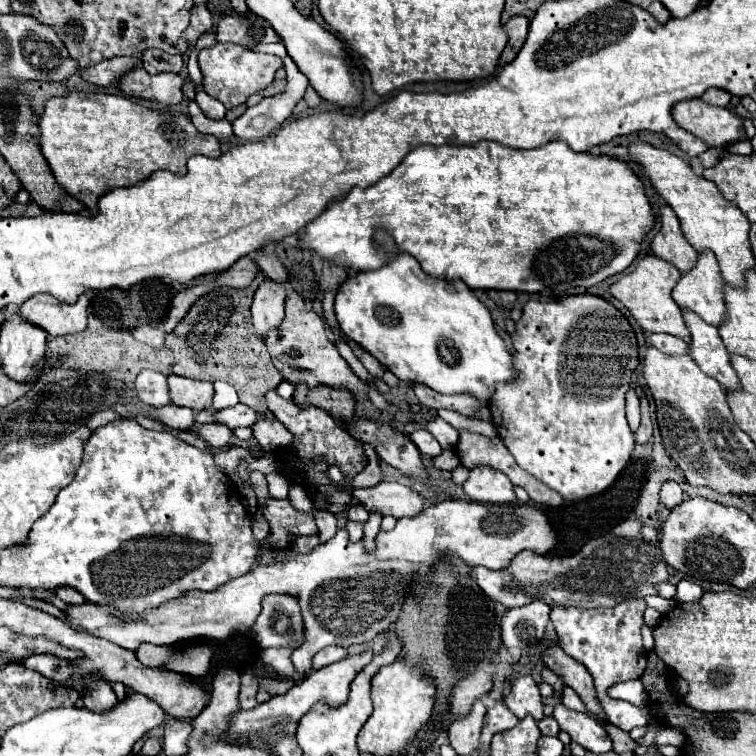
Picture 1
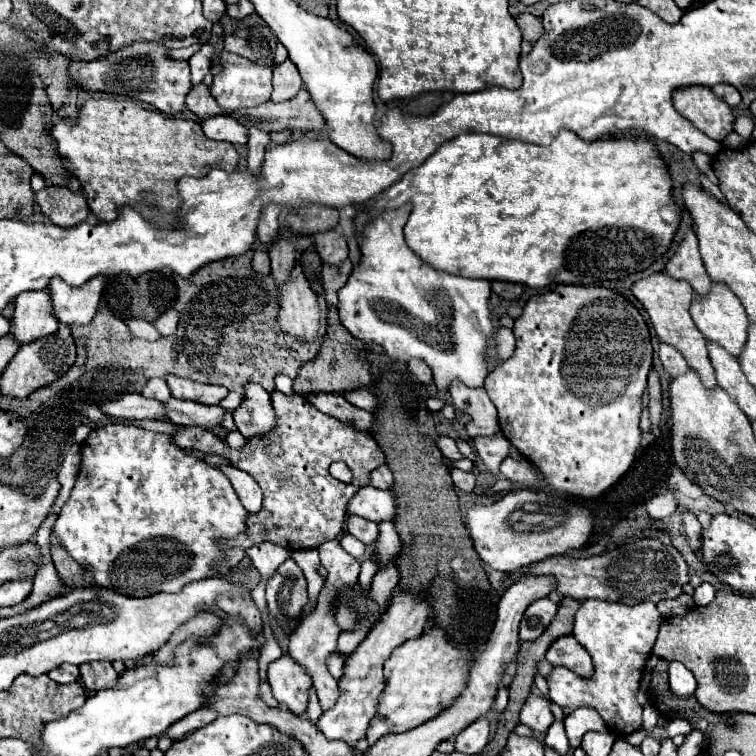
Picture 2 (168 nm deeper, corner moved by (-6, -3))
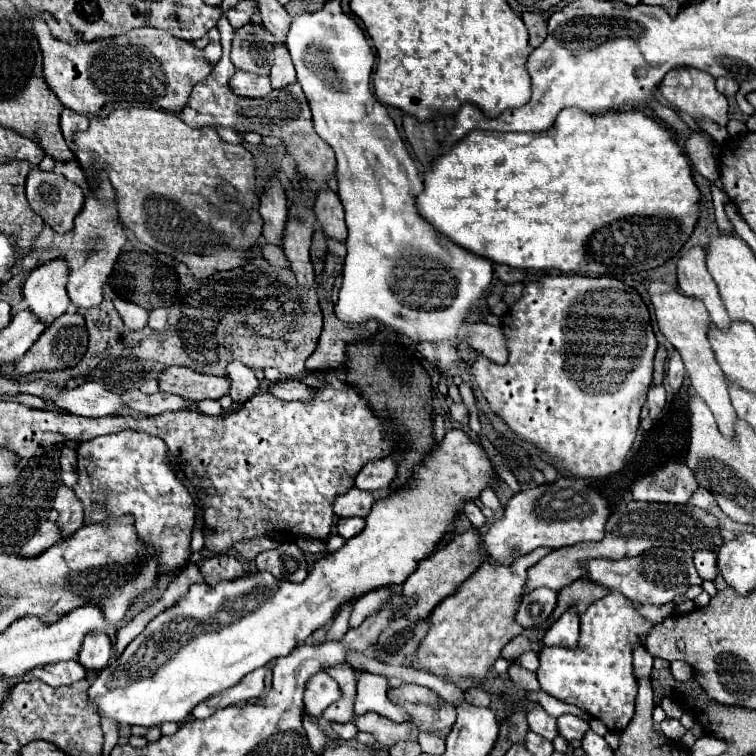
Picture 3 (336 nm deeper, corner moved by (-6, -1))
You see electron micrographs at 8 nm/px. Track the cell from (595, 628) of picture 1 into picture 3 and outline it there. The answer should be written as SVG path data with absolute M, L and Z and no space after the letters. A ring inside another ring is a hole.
M610 591L580 615L580 641L576 649L543 647L539 652L538 681L542 691L580 707L590 717L600 719L610 731L622 733L634 719L638 691L632 675L632 651L634 645L644 643L650 629L652 623L640 615L628 597Z

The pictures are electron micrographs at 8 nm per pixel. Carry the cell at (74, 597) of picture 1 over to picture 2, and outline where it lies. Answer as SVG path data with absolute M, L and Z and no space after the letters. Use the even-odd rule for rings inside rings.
M58 545L52 547L52 559L54 559L56 571L58 571L58 575L60 575L60 579L64 583L68 583L68 585L80 585L84 569L80 565L76 565L76 561L72 561L72 557L68 557L64 553L64 549L60 549Z

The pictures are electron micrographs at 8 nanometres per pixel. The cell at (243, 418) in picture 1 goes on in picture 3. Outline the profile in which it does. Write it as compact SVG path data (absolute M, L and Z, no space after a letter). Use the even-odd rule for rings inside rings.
M138 389L126 391L124 393L124 403L130 409L134 409L142 415L162 415L166 411L184 411L184 409L194 407L194 401L184 399L180 395L174 395L174 393L158 391L158 393L152 393L152 395L146 395Z

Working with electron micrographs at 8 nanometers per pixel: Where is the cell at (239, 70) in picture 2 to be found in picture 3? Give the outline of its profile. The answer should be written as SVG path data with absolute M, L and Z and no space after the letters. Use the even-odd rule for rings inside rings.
M236 69L236 73L232 75L230 89L240 97L266 97L272 91L270 77L262 77L240 69Z

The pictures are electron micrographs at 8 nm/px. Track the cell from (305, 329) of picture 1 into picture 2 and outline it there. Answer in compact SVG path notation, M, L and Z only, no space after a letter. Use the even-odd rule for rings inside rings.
M296 261L288 281L282 285L282 307L278 313L278 323L282 331L312 341L318 333L320 309L316 293L310 289L308 279L302 273L302 265Z

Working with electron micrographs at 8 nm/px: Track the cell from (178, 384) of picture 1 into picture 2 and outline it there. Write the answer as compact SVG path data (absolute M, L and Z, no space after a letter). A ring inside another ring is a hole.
M168 375L168 387L170 387L172 397L200 401L204 405L218 405L228 395L228 389L222 385L196 383L192 379L182 379L176 375Z

